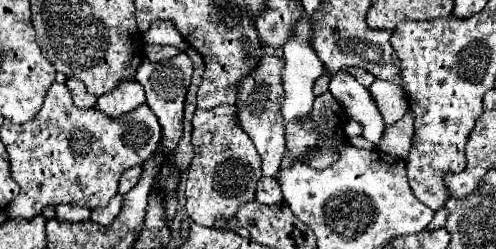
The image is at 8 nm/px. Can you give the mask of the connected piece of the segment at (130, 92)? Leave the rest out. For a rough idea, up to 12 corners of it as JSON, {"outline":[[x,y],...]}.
{"outline":[[124,81],[98,97],[98,109],[112,119],[144,105],[138,81]]}

